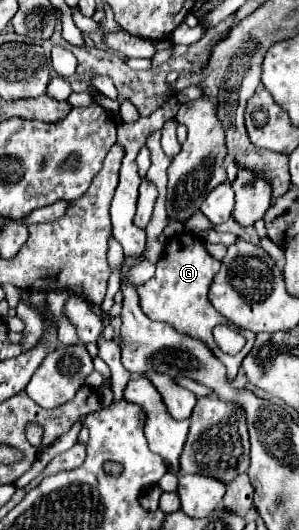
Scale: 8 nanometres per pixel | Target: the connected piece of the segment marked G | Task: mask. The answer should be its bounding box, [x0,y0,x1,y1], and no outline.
[138,232,254,380]

